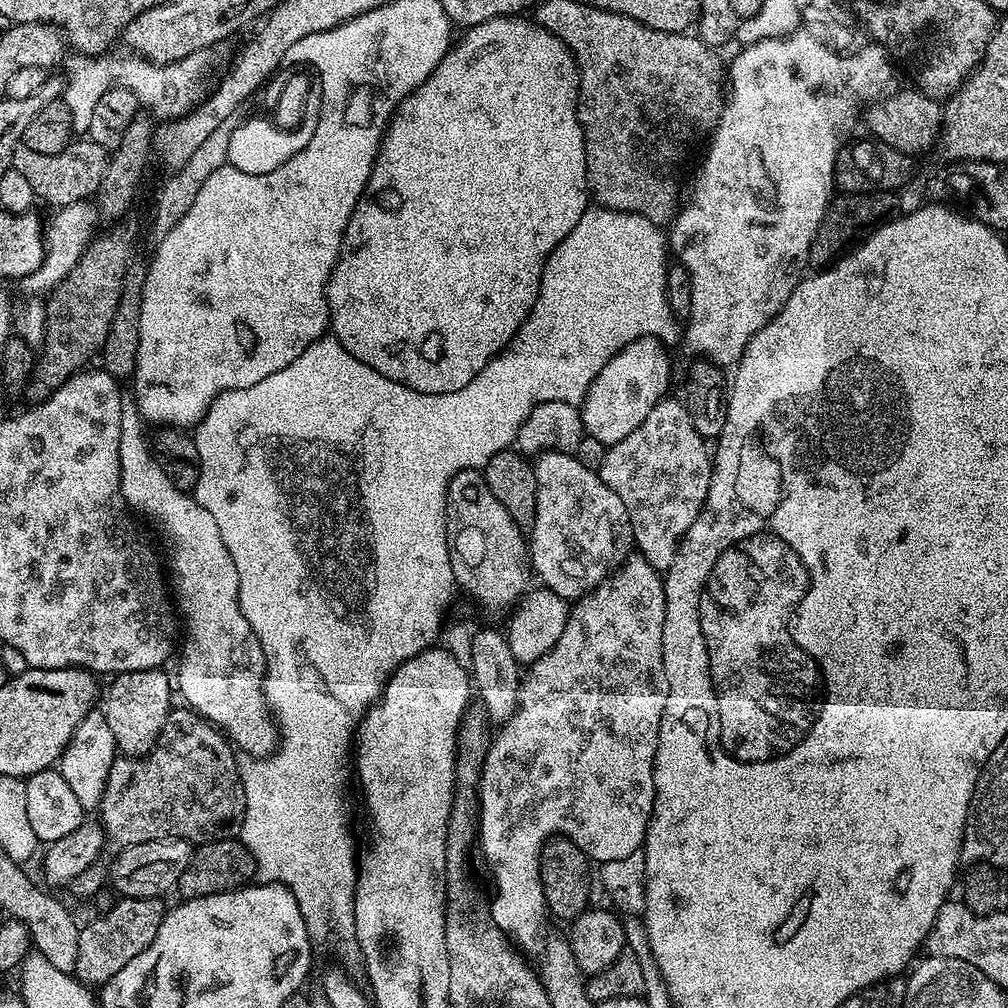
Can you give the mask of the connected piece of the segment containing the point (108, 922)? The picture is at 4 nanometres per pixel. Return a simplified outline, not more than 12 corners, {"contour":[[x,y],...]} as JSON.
{"contour":[[124,896],[80,928],[77,980],[103,986],[154,942],[166,904]]}

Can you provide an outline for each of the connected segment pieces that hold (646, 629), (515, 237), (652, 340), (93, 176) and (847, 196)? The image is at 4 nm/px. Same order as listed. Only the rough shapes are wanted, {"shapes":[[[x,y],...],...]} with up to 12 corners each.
{"shapes":[[[633,554],[523,673],[480,772],[492,920],[545,931],[540,847],[643,849],[664,576]],[[467,29],[397,106],[331,335],[469,384],[590,207],[554,33]],[[630,342],[579,405],[587,435],[611,446],[669,395],[669,349]],[[87,138],[56,154],[22,142],[12,168],[39,201],[91,199],[109,149]],[[895,191],[845,192],[824,211],[808,264],[828,266],[901,215]]]}

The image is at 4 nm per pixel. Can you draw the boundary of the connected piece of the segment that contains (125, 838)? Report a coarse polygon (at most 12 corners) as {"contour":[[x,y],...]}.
{"contour":[[187,706],[117,755],[98,815],[119,846],[227,840],[237,753]]}

